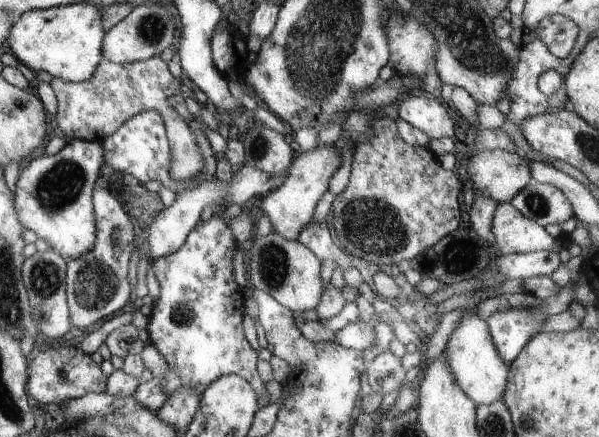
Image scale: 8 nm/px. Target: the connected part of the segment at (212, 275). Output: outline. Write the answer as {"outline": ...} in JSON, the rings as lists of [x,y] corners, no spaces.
{"outline":[[[213,215],[209,221],[198,223],[198,226],[190,231],[181,249],[154,260],[152,269],[159,282],[161,293],[158,300],[154,301],[146,330],[152,342],[151,345],[156,347],[156,350],[169,364],[169,375],[162,379],[161,383],[170,394],[179,386],[190,384],[196,386],[202,395],[208,385],[216,379],[225,374],[235,374],[244,377],[256,389],[263,407],[271,403],[271,396],[266,384],[256,371],[258,355],[244,337],[244,329],[242,329],[242,321],[244,321],[242,305],[244,303],[242,303],[242,293],[232,275],[234,249],[236,249],[236,241],[228,225],[222,221],[222,218]]]}

